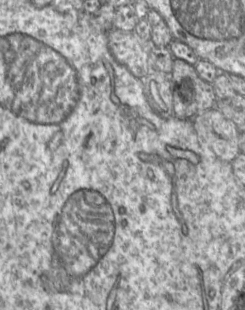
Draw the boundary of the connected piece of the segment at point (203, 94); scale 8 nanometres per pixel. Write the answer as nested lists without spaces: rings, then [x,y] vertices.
[[[175,58],[169,77],[173,116],[192,119],[215,106],[216,96],[211,83],[202,80],[193,65]]]

